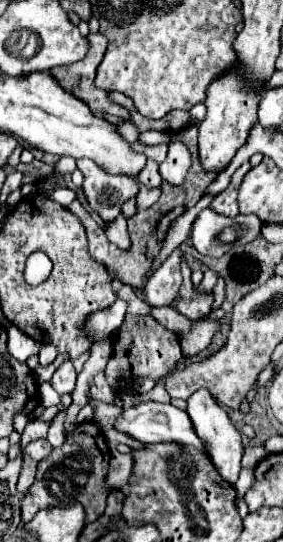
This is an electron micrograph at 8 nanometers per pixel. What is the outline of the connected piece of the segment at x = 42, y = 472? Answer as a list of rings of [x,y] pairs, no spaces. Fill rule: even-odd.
[[[79,423],[67,435],[67,441],[61,447],[53,449],[51,455],[37,465],[35,483],[21,501],[21,517],[25,523],[29,523],[33,515],[43,507],[71,505],[75,501],[81,501],[85,505],[87,523],[101,517],[109,495],[109,491],[105,489],[105,477],[109,471],[109,447],[97,431],[99,429],[95,423]]]

